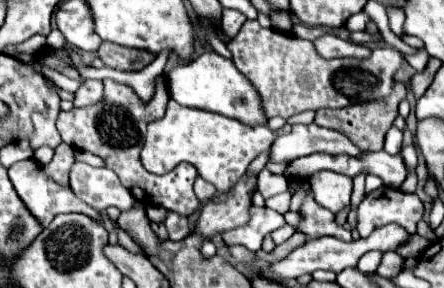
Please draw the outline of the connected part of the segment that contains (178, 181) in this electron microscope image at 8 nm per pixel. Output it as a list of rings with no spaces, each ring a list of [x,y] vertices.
[[[103,80],[103,100],[87,108],[73,108],[69,112],[61,112],[57,118],[57,130],[65,144],[71,142],[71,146],[77,150],[87,150],[91,154],[101,156],[107,168],[111,168],[119,176],[119,180],[123,180],[123,186],[139,202],[149,206],[163,206],[183,216],[191,216],[199,206],[199,200],[193,192],[193,180],[197,176],[195,168],[189,162],[181,162],[179,166],[173,168],[173,172],[157,176],[149,174],[139,160],[145,126],[151,120],[159,120],[165,116],[167,102],[169,94],[163,80],[157,84],[157,92],[149,104],[143,104],[131,88],[117,84],[113,80]]]

